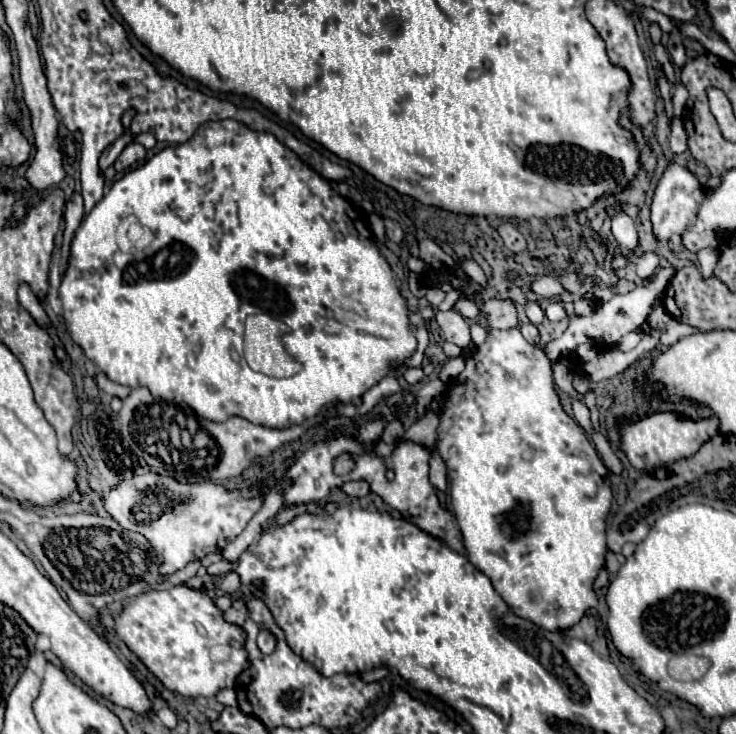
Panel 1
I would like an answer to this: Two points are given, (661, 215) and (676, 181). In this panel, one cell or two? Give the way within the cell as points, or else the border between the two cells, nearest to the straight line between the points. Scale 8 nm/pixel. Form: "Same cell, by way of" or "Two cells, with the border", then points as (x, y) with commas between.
Same cell, by way of (660, 200)

